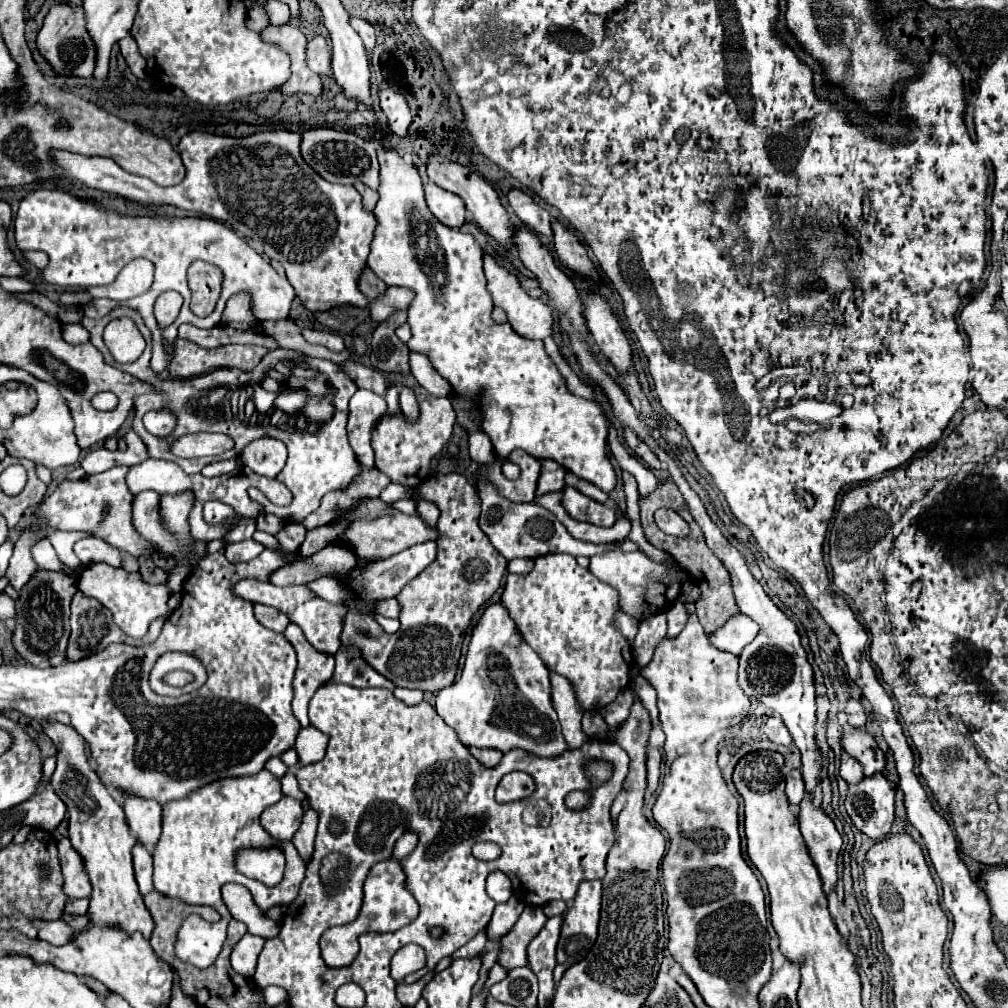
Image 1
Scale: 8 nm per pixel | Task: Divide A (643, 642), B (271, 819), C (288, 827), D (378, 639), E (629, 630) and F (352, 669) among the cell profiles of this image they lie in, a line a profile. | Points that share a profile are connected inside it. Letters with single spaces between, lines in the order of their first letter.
A
B C
D
E
F

